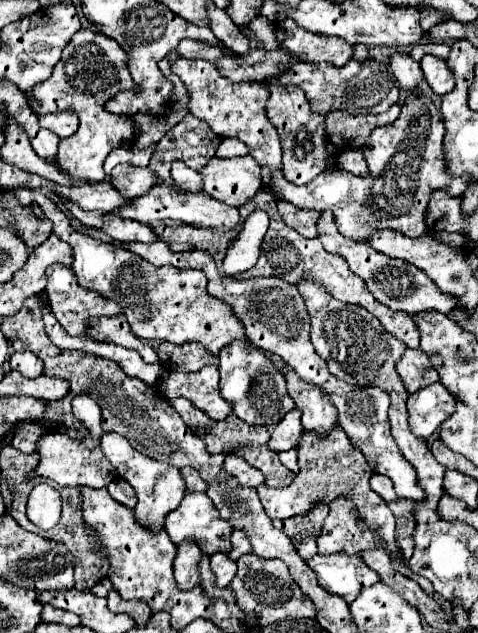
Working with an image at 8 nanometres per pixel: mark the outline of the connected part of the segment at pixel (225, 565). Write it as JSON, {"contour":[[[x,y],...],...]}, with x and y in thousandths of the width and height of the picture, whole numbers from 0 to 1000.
{"contour":[[[452,874],[439,880],[439,893],[452,908],[456,927],[477,927],[494,908],[494,889],[485,883],[477,883],[473,874]]]}

